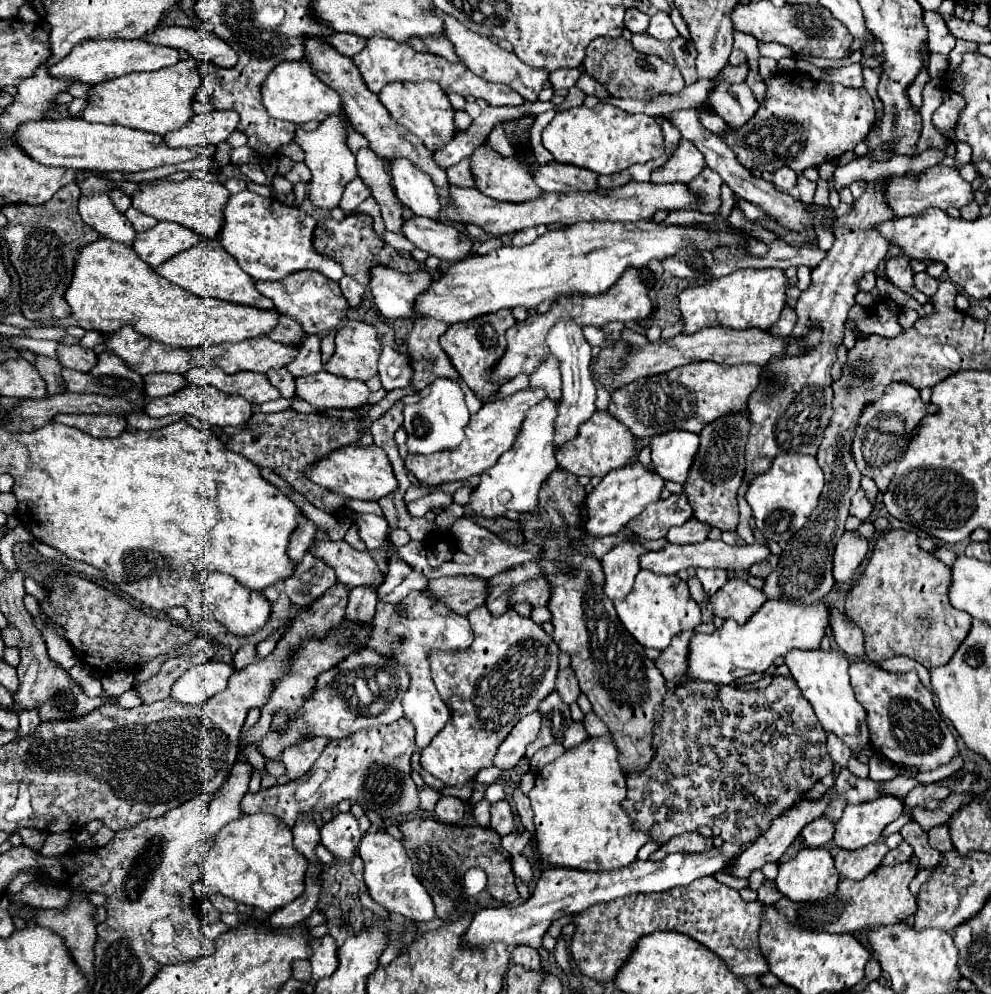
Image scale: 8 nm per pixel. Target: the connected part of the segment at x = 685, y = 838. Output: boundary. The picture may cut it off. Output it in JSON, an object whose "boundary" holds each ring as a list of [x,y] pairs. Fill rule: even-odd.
{"boundary":[[[678,835],[676,839],[670,839],[664,843],[656,853],[650,855],[650,861],[662,861],[670,853],[708,853],[714,849],[714,839],[712,837],[702,837],[702,835]]]}

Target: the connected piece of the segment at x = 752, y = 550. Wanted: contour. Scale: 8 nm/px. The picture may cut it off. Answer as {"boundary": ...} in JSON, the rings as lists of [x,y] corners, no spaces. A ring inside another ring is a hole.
{"boundary":[[[706,539],[706,541],[694,543],[694,545],[672,545],[672,543],[668,543],[660,551],[648,551],[648,553],[640,555],[640,567],[648,569],[648,571],[654,571],[658,575],[672,575],[672,573],[678,573],[680,569],[688,569],[688,567],[746,571],[754,563],[760,563],[764,559],[768,559],[768,555],[770,555],[770,549],[766,545],[758,545],[758,543],[754,543],[754,545],[726,545],[724,541]]]}

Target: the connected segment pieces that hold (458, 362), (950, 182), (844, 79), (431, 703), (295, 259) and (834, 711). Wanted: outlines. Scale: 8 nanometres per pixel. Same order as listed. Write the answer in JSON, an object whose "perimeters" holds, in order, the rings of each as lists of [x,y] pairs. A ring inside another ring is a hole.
{"perimeters":[[[[506,309],[506,319],[504,319],[504,311],[480,315],[478,319],[464,323],[462,325],[464,329],[450,329],[440,337],[442,349],[448,353],[452,365],[456,367],[456,371],[468,383],[468,387],[474,391],[476,397],[492,395],[498,391],[496,387],[492,387],[492,383],[488,383],[488,379],[484,379],[484,371],[488,371],[488,367],[492,367],[492,363],[496,363],[496,359],[500,359],[500,355],[504,355],[504,347],[506,347],[504,335],[506,335],[508,327],[512,327],[514,323],[516,323],[516,319]]],[[[934,165],[928,171],[922,171],[916,175],[904,175],[904,177],[892,177],[888,183],[882,185],[882,195],[894,217],[904,217],[904,215],[920,215],[920,211],[926,211],[928,207],[964,207],[966,203],[972,201],[972,187],[966,183],[958,169],[944,167],[944,165]]],[[[852,63],[852,65],[846,65],[846,67],[838,67],[838,69],[826,69],[824,81],[828,81],[828,83],[842,83],[846,87],[862,89],[864,87],[862,63]]],[[[410,591],[406,599],[400,603],[384,603],[376,605],[376,615],[372,621],[372,635],[366,643],[368,649],[376,649],[384,657],[396,659],[400,667],[404,667],[410,675],[410,687],[404,693],[402,707],[404,717],[416,729],[416,747],[424,749],[432,737],[446,725],[450,719],[448,705],[440,699],[430,672],[428,657],[432,651],[462,651],[468,649],[474,641],[472,627],[466,617],[456,615],[448,605],[438,599],[432,599],[426,591]]],[[[242,191],[238,195],[230,195],[224,215],[226,223],[220,231],[218,241],[252,279],[280,281],[302,269],[320,271],[328,279],[336,281],[344,277],[342,265],[336,259],[316,251],[314,247],[316,221],[302,209],[280,203],[278,199],[260,197],[252,191]]],[[[790,651],[786,657],[786,665],[790,667],[790,673],[794,681],[798,683],[802,695],[812,703],[814,713],[822,727],[828,733],[834,733],[838,739],[842,739],[854,753],[854,757],[862,763],[868,763],[870,755],[864,751],[870,751],[870,731],[868,731],[868,721],[866,721],[866,711],[864,707],[856,701],[854,691],[850,687],[850,677],[848,677],[848,667],[850,661],[844,653],[840,651]]]]}

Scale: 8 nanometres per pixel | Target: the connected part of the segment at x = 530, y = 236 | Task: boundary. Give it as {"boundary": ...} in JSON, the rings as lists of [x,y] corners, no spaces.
{"boundary":[[[524,229],[524,231],[518,231],[518,233],[514,235],[512,243],[514,243],[516,247],[524,247],[524,245],[530,245],[530,243],[534,243],[534,239],[536,239],[536,237],[538,237],[536,229]]]}

